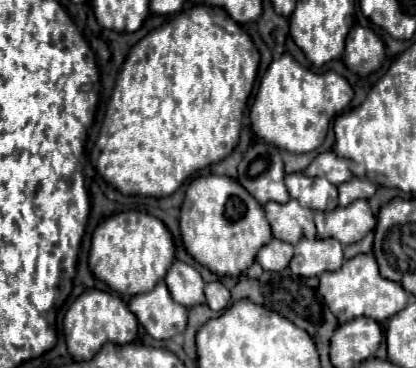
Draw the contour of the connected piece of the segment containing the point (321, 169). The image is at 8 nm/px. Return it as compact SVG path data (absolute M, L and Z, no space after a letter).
M333 151L319 153L311 165L305 171L309 177L327 177L331 183L339 185L353 177L353 173L347 167L347 161L343 157L337 157Z

